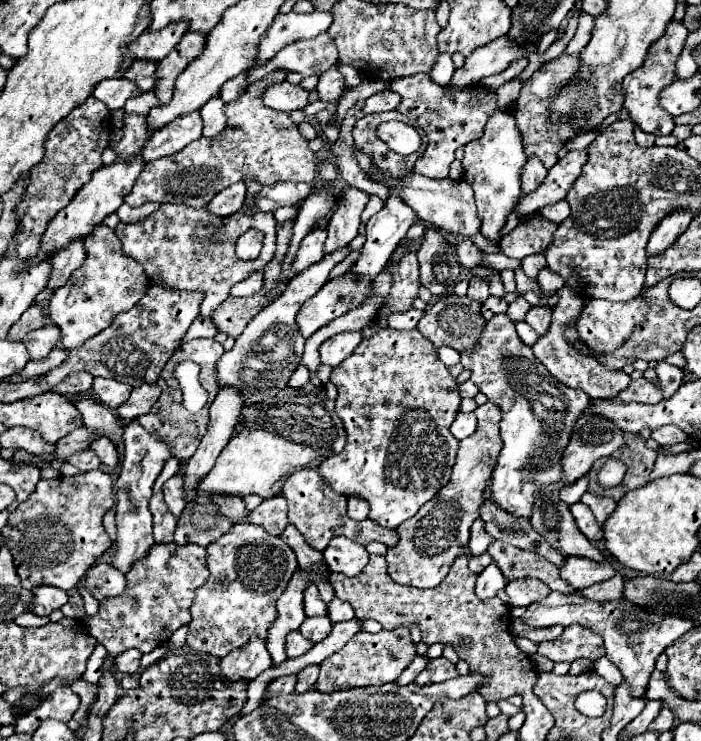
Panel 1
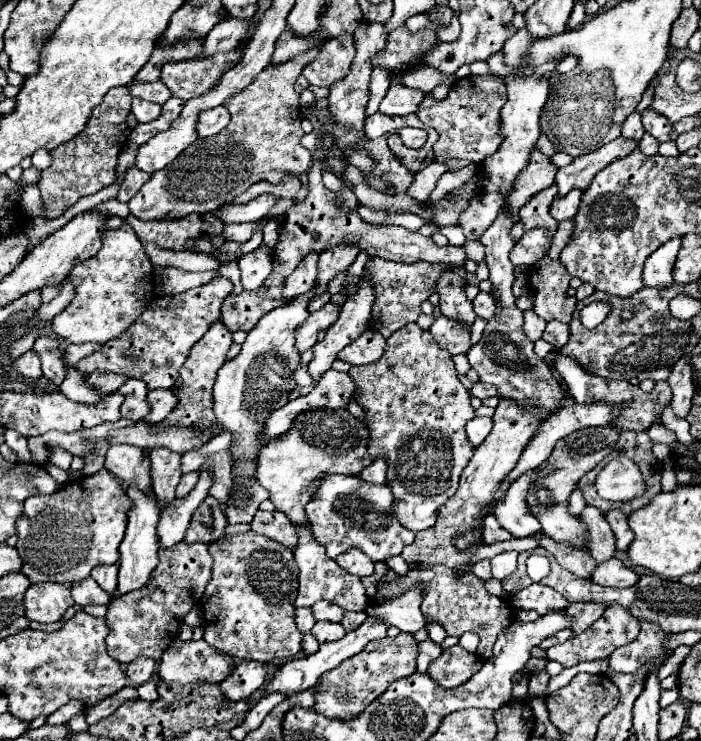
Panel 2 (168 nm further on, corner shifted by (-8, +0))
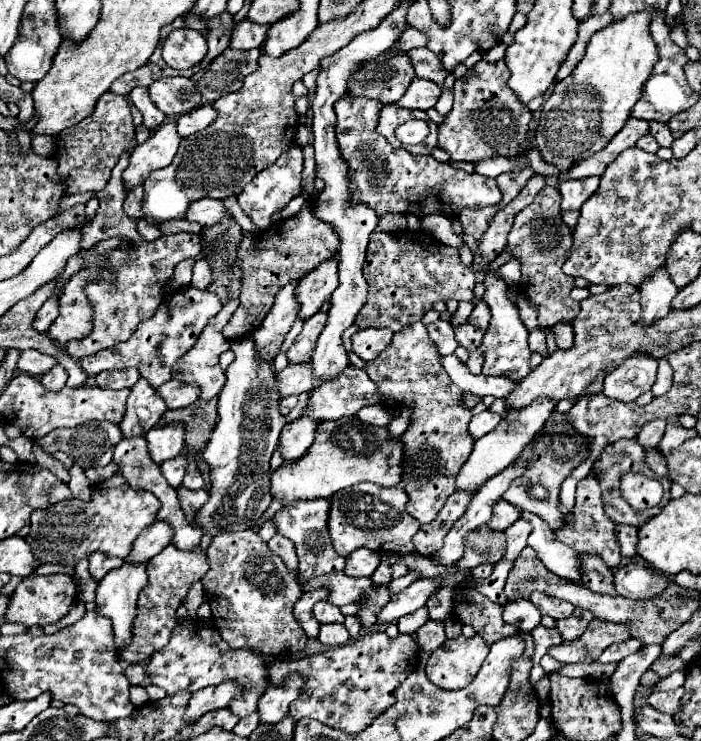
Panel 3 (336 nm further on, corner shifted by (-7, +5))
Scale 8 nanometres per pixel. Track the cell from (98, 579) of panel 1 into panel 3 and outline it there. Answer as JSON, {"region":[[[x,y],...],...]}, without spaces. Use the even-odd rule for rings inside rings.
{"region":[[[95,552],[95,554],[89,556],[89,572],[91,572],[91,576],[93,576],[97,582],[99,582],[109,570],[119,568],[121,564],[123,564],[121,558],[109,558],[109,556],[101,554],[101,552]]]}

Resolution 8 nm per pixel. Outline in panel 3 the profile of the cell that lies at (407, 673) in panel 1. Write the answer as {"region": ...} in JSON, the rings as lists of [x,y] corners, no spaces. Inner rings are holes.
{"region":[[[425,622],[419,630],[417,630],[417,644],[421,648],[421,652],[431,654],[433,650],[437,650],[441,644],[445,642],[445,630],[443,630],[443,622]]]}

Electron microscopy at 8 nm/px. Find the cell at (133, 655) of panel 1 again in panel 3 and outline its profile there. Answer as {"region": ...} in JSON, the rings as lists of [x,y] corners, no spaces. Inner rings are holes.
{"region":[[[131,664],[127,670],[125,670],[125,676],[131,684],[141,684],[145,680],[145,668],[141,664]]]}

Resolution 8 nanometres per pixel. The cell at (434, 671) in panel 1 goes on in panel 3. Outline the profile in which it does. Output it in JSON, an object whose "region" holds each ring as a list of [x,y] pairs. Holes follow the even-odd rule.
{"region":[[[481,636],[445,640],[427,660],[425,672],[433,684],[443,690],[465,688],[483,666],[489,646]]]}

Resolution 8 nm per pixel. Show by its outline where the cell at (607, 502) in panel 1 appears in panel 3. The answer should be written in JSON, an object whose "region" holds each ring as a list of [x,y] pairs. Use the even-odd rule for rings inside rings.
{"region":[[[615,526],[615,536],[621,544],[621,554],[631,558],[635,556],[635,548],[637,548],[637,528],[635,526]]]}

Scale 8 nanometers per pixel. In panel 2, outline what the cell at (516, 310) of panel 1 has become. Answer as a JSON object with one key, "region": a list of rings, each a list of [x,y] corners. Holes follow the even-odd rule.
{"region":[[[524,311],[524,333],[526,333],[526,337],[530,341],[542,339],[544,327],[546,327],[546,321],[544,319],[540,319],[534,311]]]}

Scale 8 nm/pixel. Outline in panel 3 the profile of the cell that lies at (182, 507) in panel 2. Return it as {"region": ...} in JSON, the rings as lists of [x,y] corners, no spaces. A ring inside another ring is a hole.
{"region":[[[155,520],[155,524],[147,526],[147,530],[143,530],[137,536],[127,560],[133,564],[147,562],[149,558],[157,556],[169,544],[171,544],[171,526],[167,526],[167,522],[163,520]]]}

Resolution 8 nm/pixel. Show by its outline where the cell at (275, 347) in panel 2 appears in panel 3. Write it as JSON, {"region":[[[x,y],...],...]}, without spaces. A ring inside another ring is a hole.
{"region":[[[251,338],[233,342],[231,350],[235,352],[233,364],[225,370],[227,382],[223,390],[219,392],[219,420],[213,430],[211,440],[207,442],[203,450],[203,460],[211,468],[211,498],[209,502],[199,510],[197,522],[205,530],[205,534],[221,534],[227,530],[251,528],[253,520],[257,520],[271,504],[269,494],[269,460],[273,450],[279,444],[281,428],[285,426],[285,418],[279,412],[279,386],[277,386],[277,374],[273,372],[273,360],[271,362],[259,362],[259,352],[255,350],[255,342]]]}

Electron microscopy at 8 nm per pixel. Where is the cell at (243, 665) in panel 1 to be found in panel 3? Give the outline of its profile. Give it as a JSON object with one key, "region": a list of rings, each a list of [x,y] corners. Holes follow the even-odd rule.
{"region":[[[223,682],[219,686],[207,686],[207,690],[197,690],[187,704],[185,720],[197,720],[209,710],[227,708],[239,694],[243,694],[243,686],[239,686],[239,682]]]}

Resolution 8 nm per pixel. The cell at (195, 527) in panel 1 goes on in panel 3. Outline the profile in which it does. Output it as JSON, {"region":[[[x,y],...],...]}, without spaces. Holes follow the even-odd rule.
{"region":[[[179,486],[179,490],[177,490],[177,494],[179,494],[179,502],[181,502],[181,508],[183,508],[183,512],[187,514],[187,522],[191,522],[193,526],[197,524],[197,512],[203,508],[203,504],[207,502],[207,498],[209,498],[209,492],[207,490],[187,490],[187,488],[183,488],[183,486]]]}

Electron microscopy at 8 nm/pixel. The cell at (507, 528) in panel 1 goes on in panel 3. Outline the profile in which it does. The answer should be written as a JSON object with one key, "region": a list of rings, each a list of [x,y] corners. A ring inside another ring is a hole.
{"region":[[[579,554],[579,560],[583,560],[583,586],[599,592],[599,594],[611,594],[617,596],[613,588],[613,570],[601,562],[601,558],[595,558],[593,554]]]}

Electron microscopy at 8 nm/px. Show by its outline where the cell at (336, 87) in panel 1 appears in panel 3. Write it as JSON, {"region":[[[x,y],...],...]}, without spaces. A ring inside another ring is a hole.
{"region":[[[345,94],[339,98],[339,102],[335,102],[335,132],[341,156],[349,164],[353,202],[365,202],[377,214],[401,212],[427,216],[437,212],[445,216],[457,216],[467,206],[483,208],[501,200],[501,192],[493,178],[455,170],[449,164],[437,162],[433,156],[415,156],[403,148],[393,148],[375,132],[381,106],[381,102],[371,98],[351,98],[351,94]]]}

